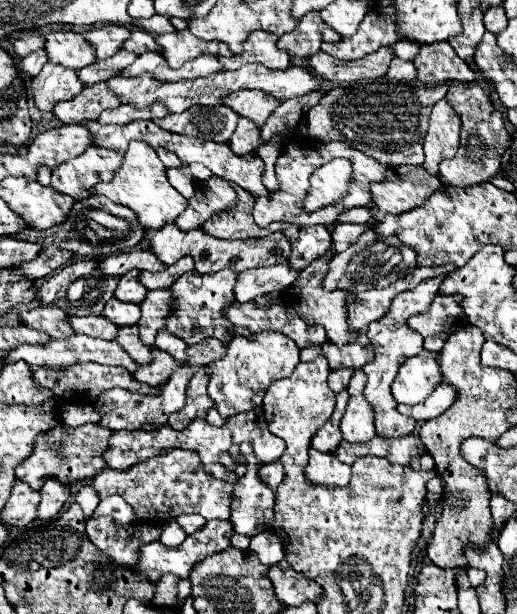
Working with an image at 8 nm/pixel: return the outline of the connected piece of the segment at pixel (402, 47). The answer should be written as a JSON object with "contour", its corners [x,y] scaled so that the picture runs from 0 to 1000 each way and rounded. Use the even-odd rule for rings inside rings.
{"contour":[[[772,65],[768,72],[756,72],[764,91],[776,94],[776,98],[799,98],[807,91],[810,75],[814,72],[795,72],[795,65]]]}

